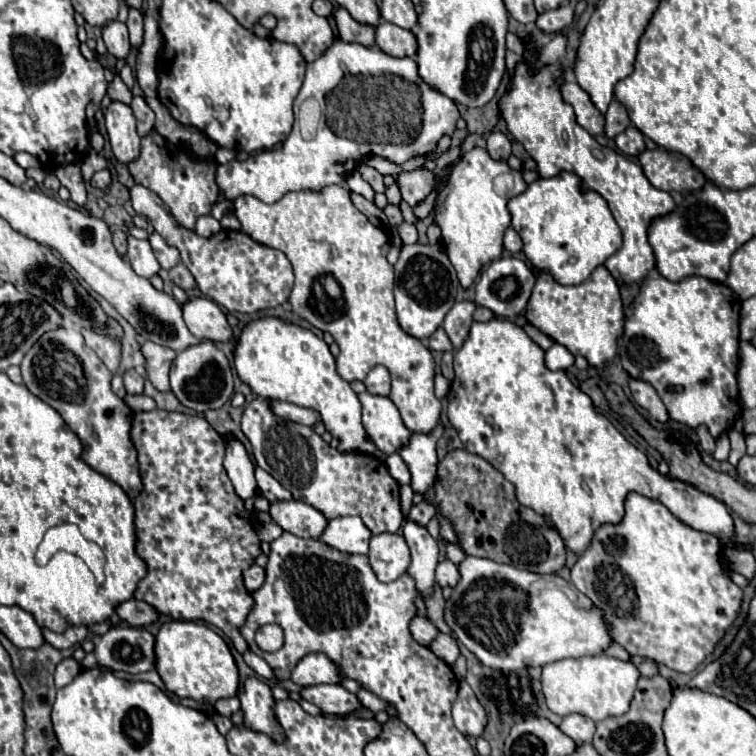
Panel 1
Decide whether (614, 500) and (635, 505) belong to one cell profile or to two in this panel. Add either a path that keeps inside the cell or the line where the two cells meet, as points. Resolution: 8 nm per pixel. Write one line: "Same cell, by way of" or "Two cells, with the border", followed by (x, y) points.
Two cells, with the border (588, 548), (599, 527), (606, 524), (618, 525), (623, 521), (625, 501), (629, 493), (639, 493), (639, 495), (659, 501), (681, 523), (686, 525)

